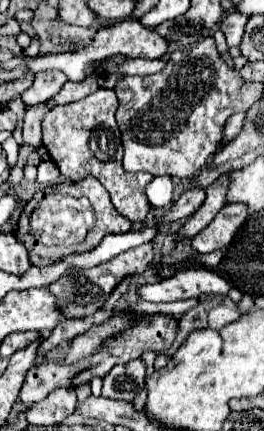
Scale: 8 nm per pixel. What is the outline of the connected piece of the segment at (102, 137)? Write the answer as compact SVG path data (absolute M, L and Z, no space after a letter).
M98 89L82 101L60 105L52 109L42 121L42 145L48 149L50 159L58 165L60 173L70 181L82 181L86 175L98 177L108 189L112 203L130 221L144 221L150 203L144 187L152 179L150 173L126 173L122 167L122 139L116 123L118 99L112 89Z

